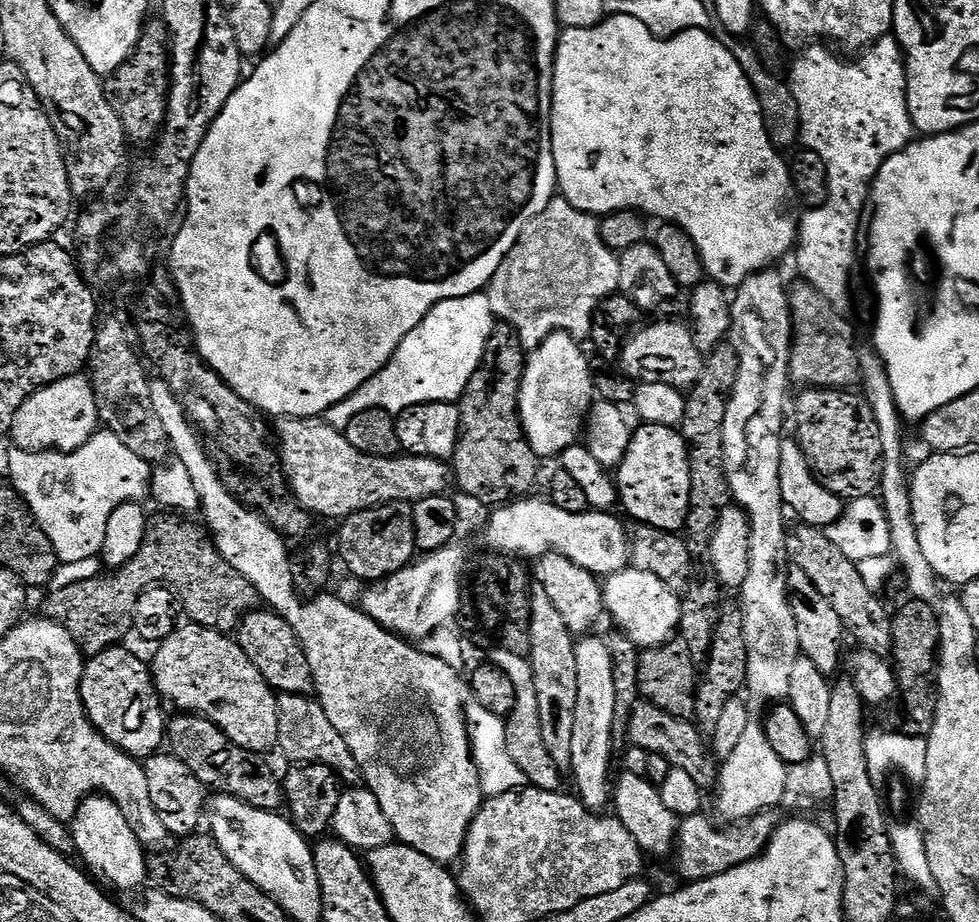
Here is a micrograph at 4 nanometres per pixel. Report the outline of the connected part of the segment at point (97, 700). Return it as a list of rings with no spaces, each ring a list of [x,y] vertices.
[[[128,646],[107,648],[85,663],[80,697],[89,722],[100,731],[102,738],[121,748],[126,755],[143,762],[165,747],[165,705],[156,691],[152,669],[145,661],[143,664]]]

